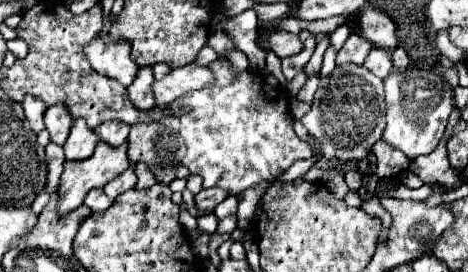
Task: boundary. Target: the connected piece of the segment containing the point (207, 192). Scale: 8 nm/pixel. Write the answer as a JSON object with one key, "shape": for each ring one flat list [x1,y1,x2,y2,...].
{"shape":[[204,188,202,192,196,194,196,206,198,206,200,210,212,212,226,196,230,196,230,192,222,190,222,188]]}

